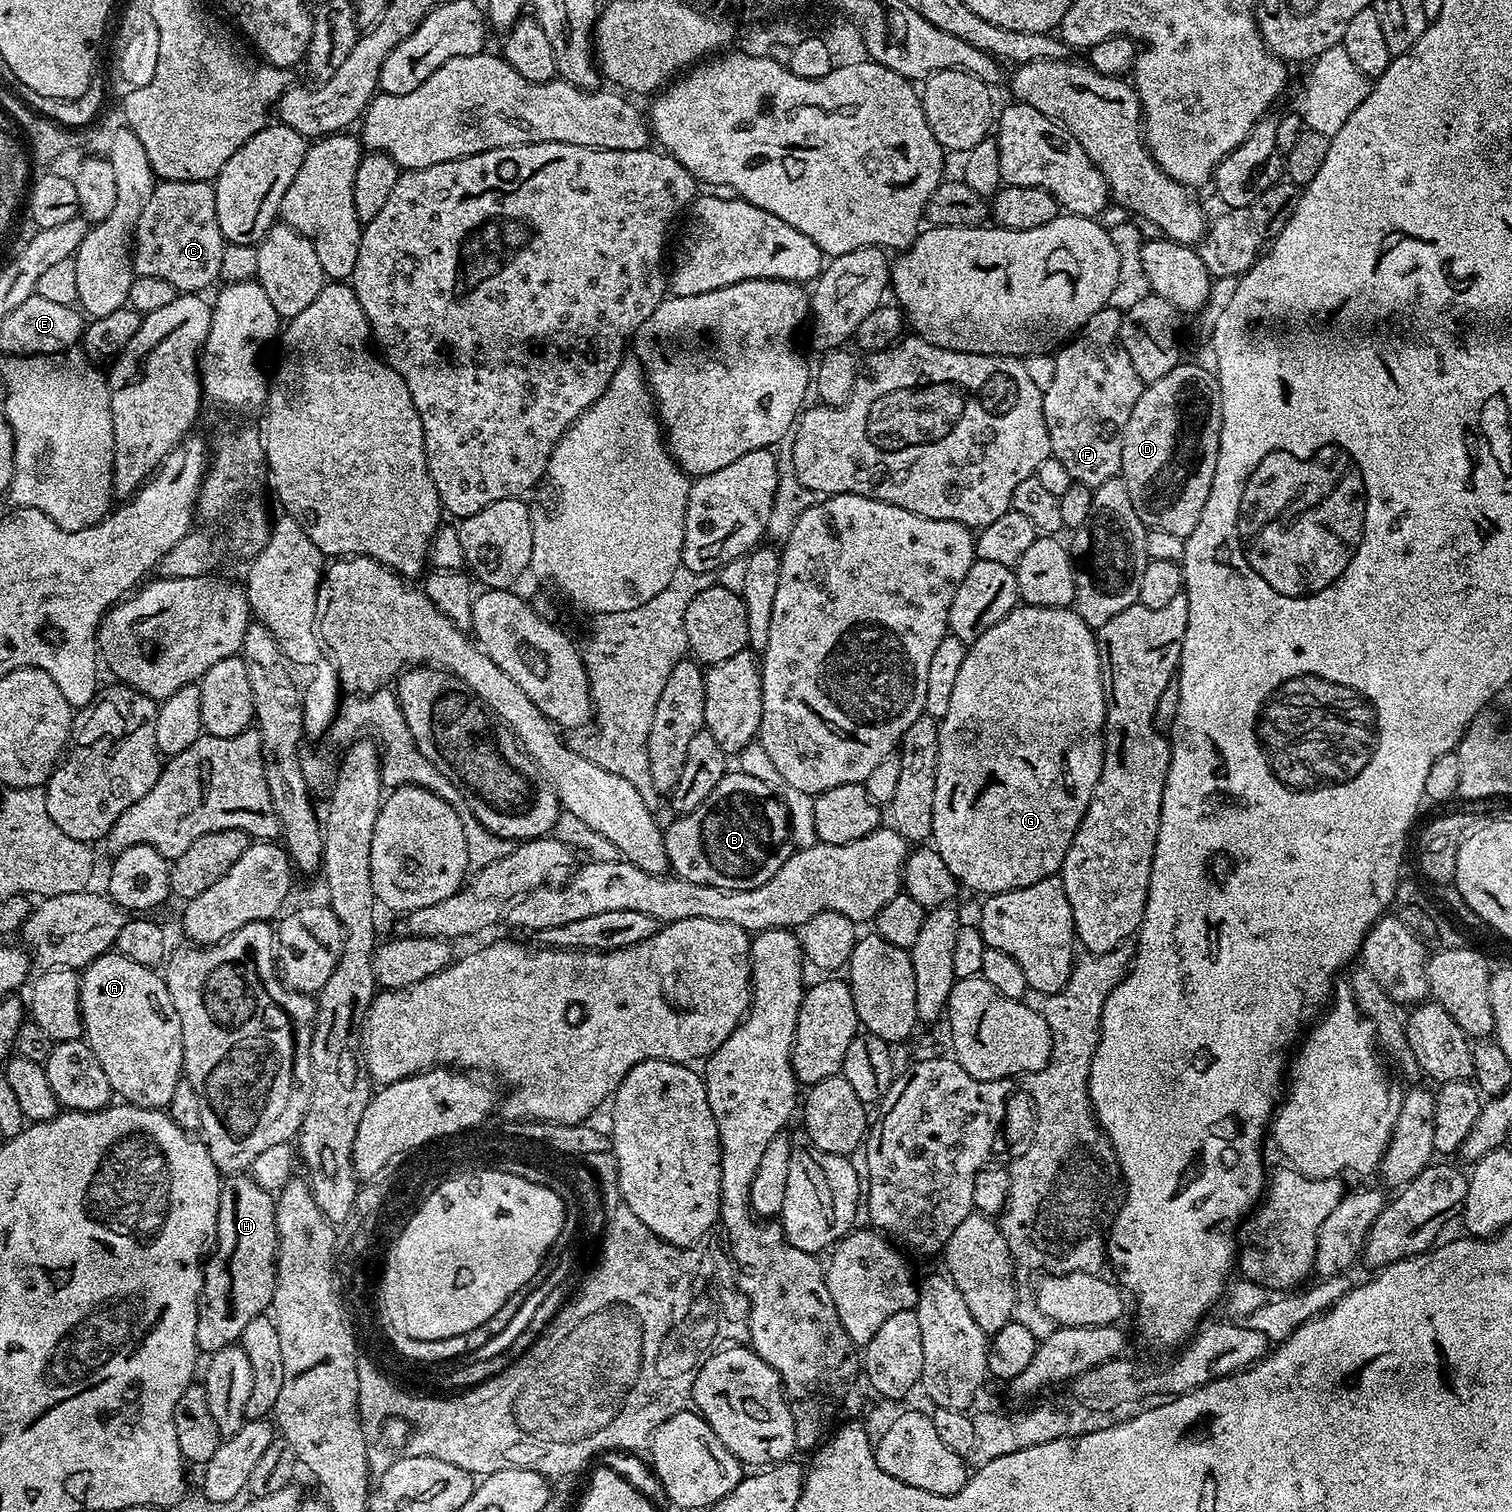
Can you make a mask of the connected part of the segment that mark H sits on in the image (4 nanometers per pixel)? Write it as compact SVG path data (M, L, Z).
M232 1174L221 1183L220 1201L218 1202L218 1222L216 1223L216 1242L204 1264L204 1285L200 1291L200 1305L198 1306L198 1330L196 1331L196 1347L201 1353L211 1354L222 1350L227 1344L239 1341L242 1330L246 1330L246 1322L250 1318L265 1315L272 1303L272 1291L276 1285L276 1206L273 1193L257 1187L247 1175Z

